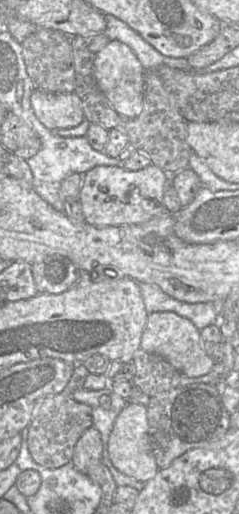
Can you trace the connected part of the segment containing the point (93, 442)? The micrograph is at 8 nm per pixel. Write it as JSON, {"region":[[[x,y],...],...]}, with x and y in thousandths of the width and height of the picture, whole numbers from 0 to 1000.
{"region":[[[381,829],[326,856],[301,901],[331,918],[364,922],[385,907],[427,895],[427,881],[423,842],[406,833]]]}

